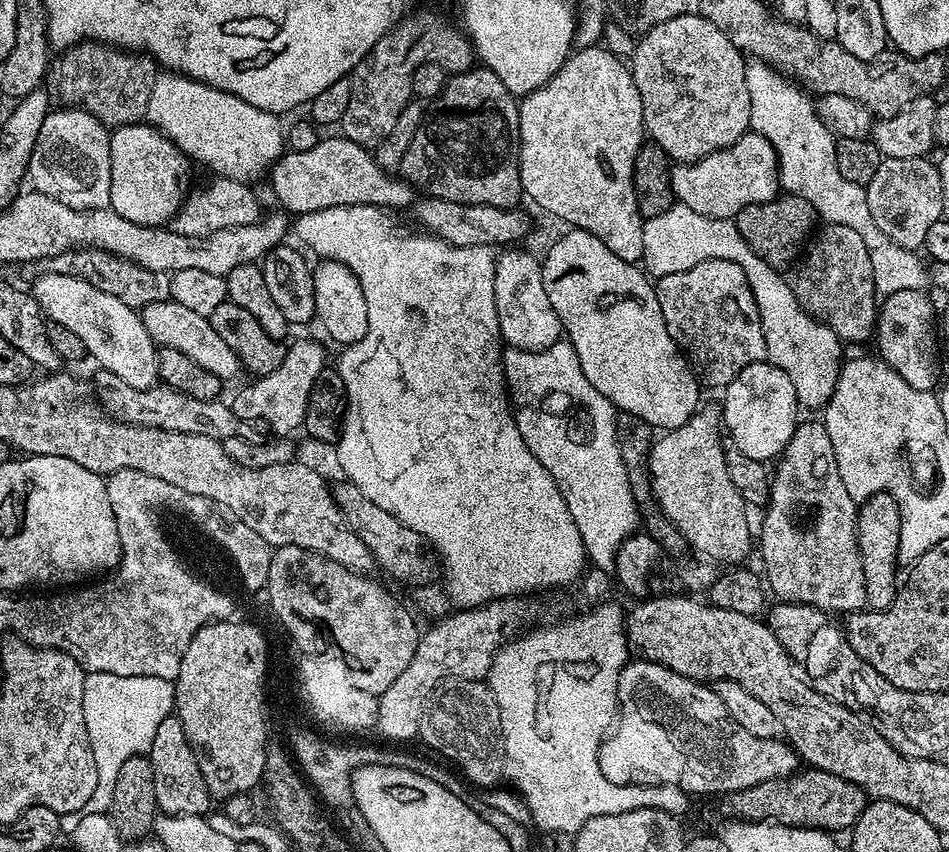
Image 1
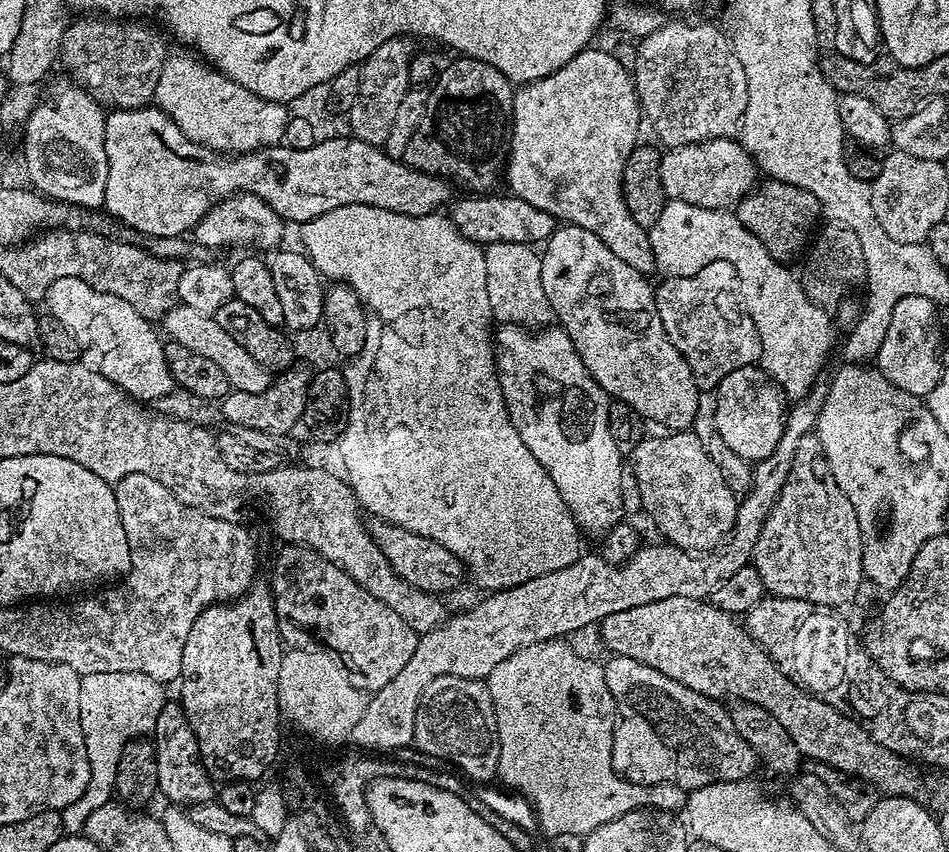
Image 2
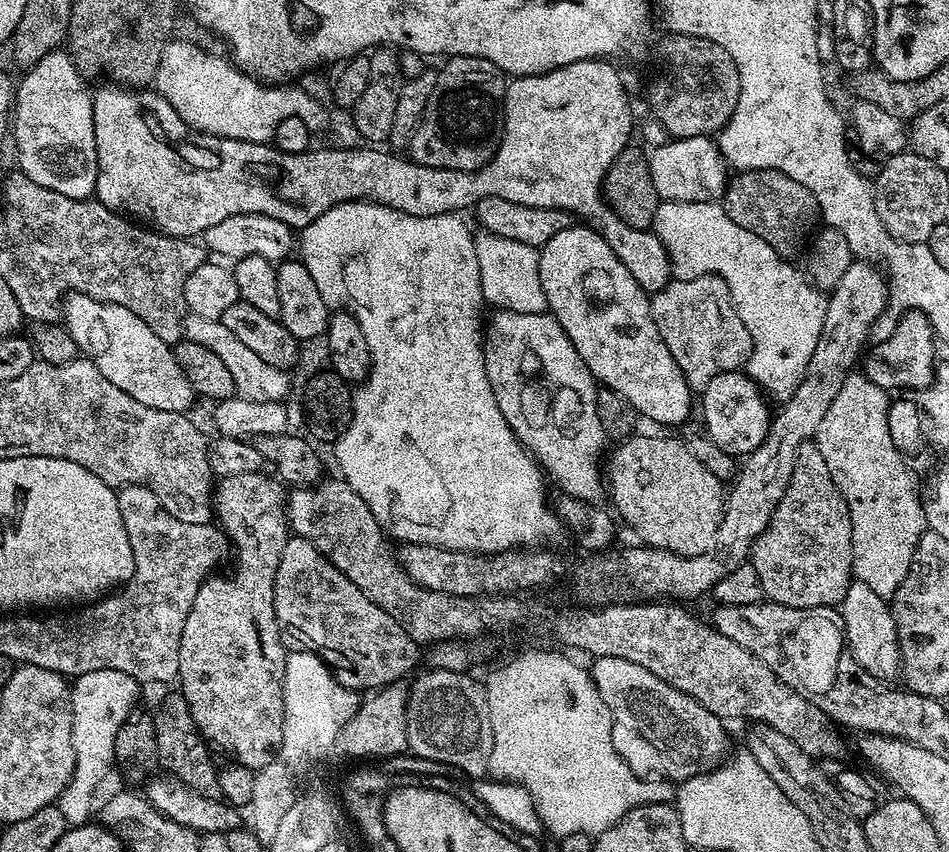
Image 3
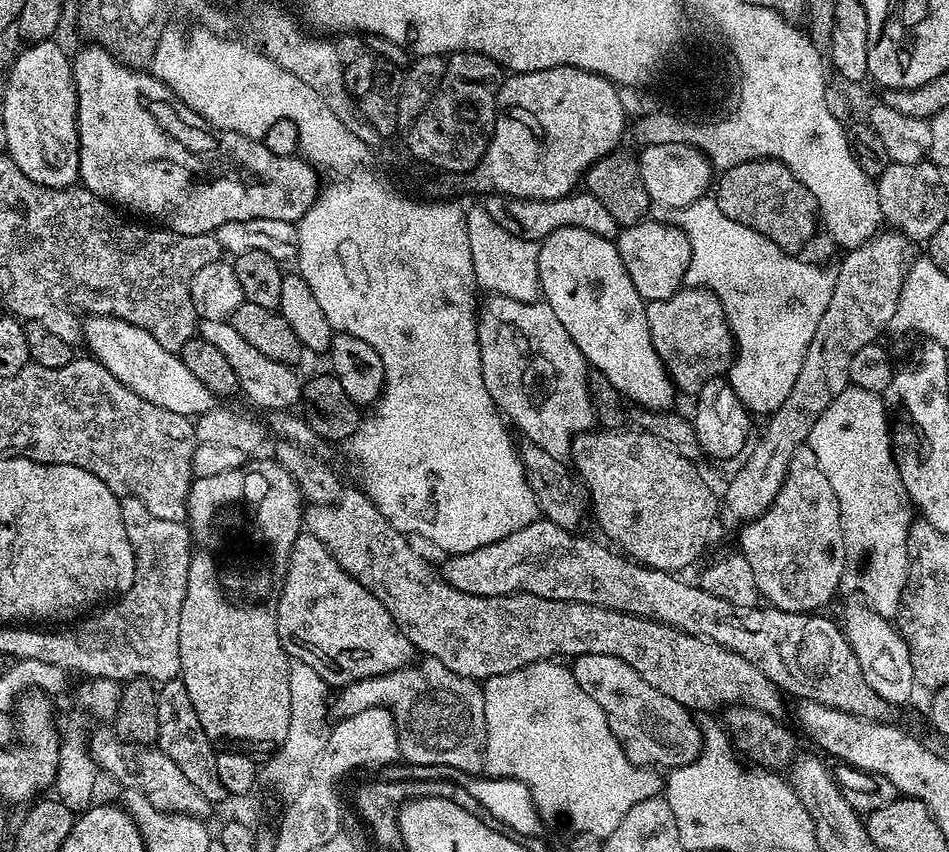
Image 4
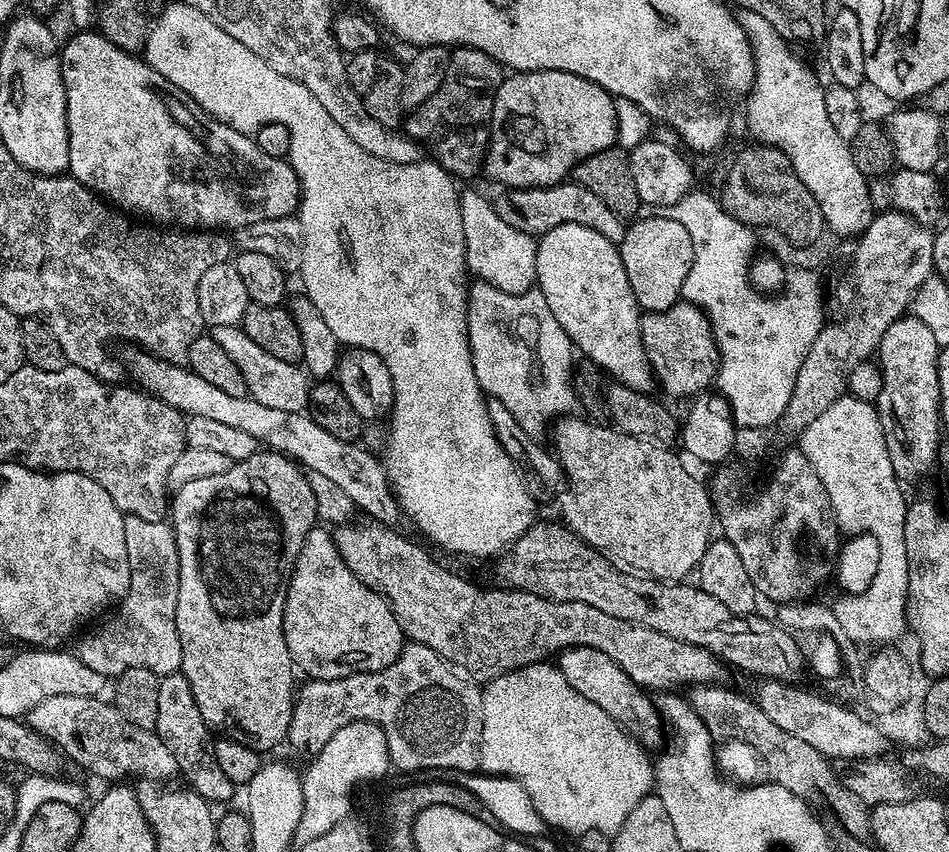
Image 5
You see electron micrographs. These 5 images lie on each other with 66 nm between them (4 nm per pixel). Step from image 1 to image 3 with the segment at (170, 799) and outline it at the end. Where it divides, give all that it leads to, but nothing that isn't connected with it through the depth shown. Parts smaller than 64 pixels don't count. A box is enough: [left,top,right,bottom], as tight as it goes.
[151,690,220,800]

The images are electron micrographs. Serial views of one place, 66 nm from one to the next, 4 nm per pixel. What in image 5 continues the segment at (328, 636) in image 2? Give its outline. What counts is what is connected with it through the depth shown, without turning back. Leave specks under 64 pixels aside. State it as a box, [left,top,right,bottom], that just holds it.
[284,526,406,680]

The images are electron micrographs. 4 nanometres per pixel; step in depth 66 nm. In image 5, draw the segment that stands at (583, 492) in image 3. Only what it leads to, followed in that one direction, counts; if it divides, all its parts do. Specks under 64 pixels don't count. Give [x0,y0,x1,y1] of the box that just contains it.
[468,282,577,438]

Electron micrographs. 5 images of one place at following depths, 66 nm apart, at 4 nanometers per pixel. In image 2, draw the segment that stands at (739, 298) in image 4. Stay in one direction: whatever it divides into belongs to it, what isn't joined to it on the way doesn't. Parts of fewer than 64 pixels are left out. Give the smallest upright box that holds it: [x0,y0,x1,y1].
[647,200,832,401]

